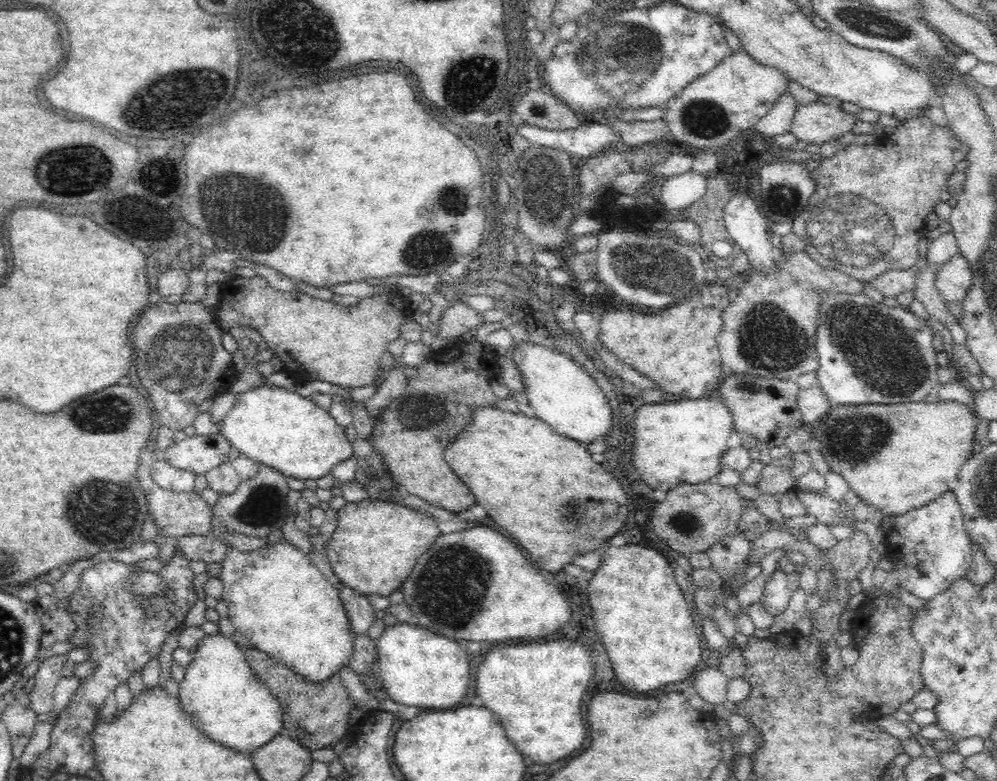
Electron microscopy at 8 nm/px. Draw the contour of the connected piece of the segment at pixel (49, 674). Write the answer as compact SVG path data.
M58 654L39 663L35 675L34 687L29 694L30 708L37 715L51 713L53 710L54 690L62 678L61 668L69 661L68 655Z

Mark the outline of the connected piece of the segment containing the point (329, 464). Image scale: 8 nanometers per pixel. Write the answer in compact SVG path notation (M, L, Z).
M264 385L240 393L235 399L234 407L216 423L215 431L224 435L231 445L236 446L240 454L280 471L287 478L294 477L304 481L308 478L322 478L330 474L336 464L354 455L354 447L344 431L345 426L338 424L328 411L319 408L309 397L302 397L284 387Z

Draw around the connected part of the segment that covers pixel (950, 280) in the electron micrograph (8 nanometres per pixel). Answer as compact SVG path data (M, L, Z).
M957 252L938 272L936 289L945 303L962 305L970 288L973 288L973 274L968 259Z

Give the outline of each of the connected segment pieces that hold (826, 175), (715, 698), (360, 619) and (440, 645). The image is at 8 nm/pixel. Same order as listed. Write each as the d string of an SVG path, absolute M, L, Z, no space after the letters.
M918 116L900 122L892 134L878 137L873 144L856 145L852 142L844 146L842 150L838 150L830 158L818 158L820 164L810 172L810 177L816 181L816 192L809 200L810 208L814 208L824 198L830 198L830 196L836 196L836 194L856 194L856 196L862 196L862 198L878 204L882 210L886 210L886 214L892 218L892 226L894 226L894 244L892 244L890 252L886 252L880 260L876 260L876 262L872 262L864 268L838 264L836 270L868 284L872 280L876 280L878 276L882 276L884 272L888 272L888 270L915 268L918 260L918 240L924 237L924 234L928 231L925 222L926 217L934 212L934 206L940 202L940 195L944 187L947 186L948 178L954 174L956 164L960 160L966 159L968 152L970 152L970 147L956 137L956 133L954 133L954 129L950 128L950 125L938 126L931 119Z
M702 665L696 670L693 688L706 702L722 705L728 685L729 679L715 666Z
M343 584L339 588L339 597L346 609L351 631L355 635L367 634L372 622L378 618L377 611L368 603L367 597Z
M410 622L386 626L376 641L379 678L394 702L442 710L452 708L466 696L470 662L466 648L460 648L458 642Z

